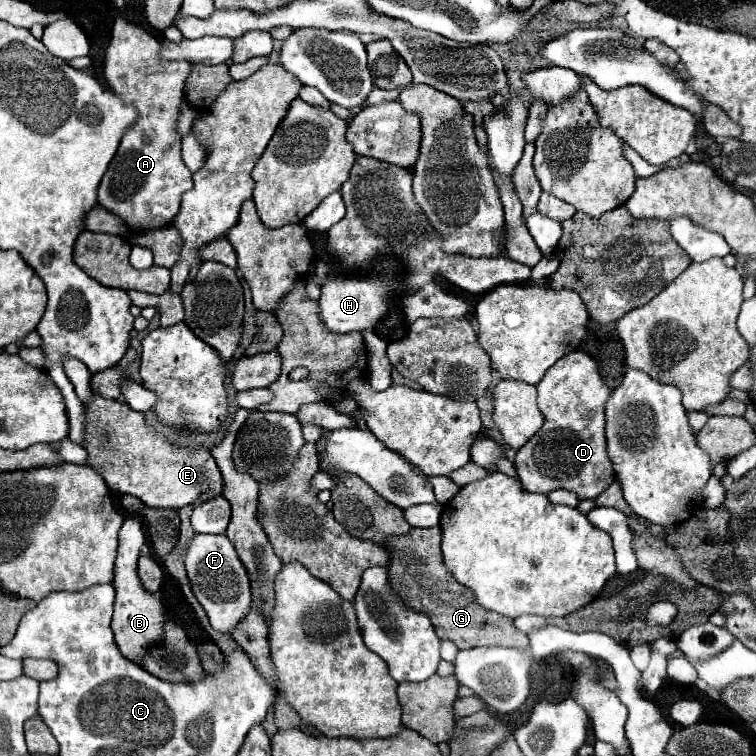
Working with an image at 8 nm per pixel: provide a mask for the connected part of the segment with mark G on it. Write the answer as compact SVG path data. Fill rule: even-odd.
M434 526L426 530L412 528L412 532L408 532L406 536L394 536L386 542L386 550L390 552L390 580L402 582L404 602L412 610L428 614L436 634L440 638L452 640L460 650L476 646L504 646L528 650L528 636L516 630L512 618L482 608L474 600L474 594L454 580L450 570L446 570L440 540L442 532L438 526Z

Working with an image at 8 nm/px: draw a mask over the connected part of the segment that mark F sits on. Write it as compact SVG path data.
M194 534L184 558L192 592L204 606L210 624L218 632L230 632L246 612L250 612L252 592L244 564L240 562L232 542L224 534Z

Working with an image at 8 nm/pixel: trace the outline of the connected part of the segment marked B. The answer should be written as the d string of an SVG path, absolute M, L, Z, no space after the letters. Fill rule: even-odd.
M128 516L126 522L120 528L120 546L118 546L118 558L116 558L116 574L114 574L114 588L116 588L116 604L114 604L114 618L112 618L112 630L116 636L116 644L122 650L124 656L128 656L134 662L140 662L144 652L146 652L146 644L156 644L162 640L162 622L164 622L164 614L162 614L162 606L160 606L160 598L156 598L154 594L146 592L142 588L142 582L138 580L138 572L136 572L136 564L140 558L140 550L146 542L144 536L144 528L142 528L142 520L140 516Z

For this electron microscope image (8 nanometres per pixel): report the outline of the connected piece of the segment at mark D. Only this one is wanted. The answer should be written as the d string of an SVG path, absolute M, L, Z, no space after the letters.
M574 350L560 358L536 384L538 388L538 408L544 414L542 428L516 452L516 470L522 486L530 492L542 492L548 494L552 490L564 488L570 492L576 492L582 500L596 498L602 494L612 482L614 482L614 470L612 462L606 454L606 414L604 406L610 396L610 388L604 384L604 380L598 374L596 362L582 350Z

